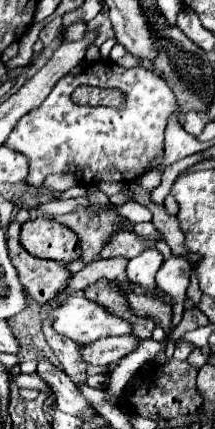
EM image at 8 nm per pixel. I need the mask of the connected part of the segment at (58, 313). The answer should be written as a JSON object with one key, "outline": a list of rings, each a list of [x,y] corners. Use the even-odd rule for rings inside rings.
{"outline":[[[73,294],[57,306],[53,310],[53,318],[53,328],[79,344],[91,344],[105,336],[121,336],[131,332],[131,324],[127,320],[113,316],[113,312],[105,312],[105,308],[93,304],[81,294]]]}

